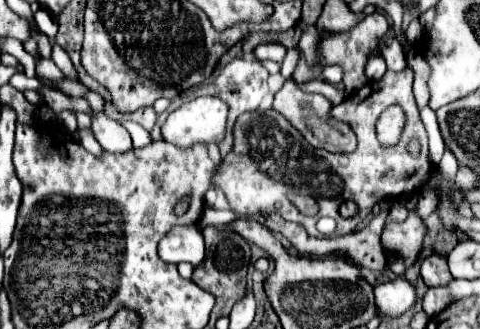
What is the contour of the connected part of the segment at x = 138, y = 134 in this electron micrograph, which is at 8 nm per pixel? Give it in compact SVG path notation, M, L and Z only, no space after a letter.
M120 119L118 123L120 123L128 133L130 133L130 137L132 137L132 141L134 141L134 147L144 147L144 145L152 143L152 139L150 139L148 131L146 131L144 127L140 127L138 123L128 121L128 119Z

